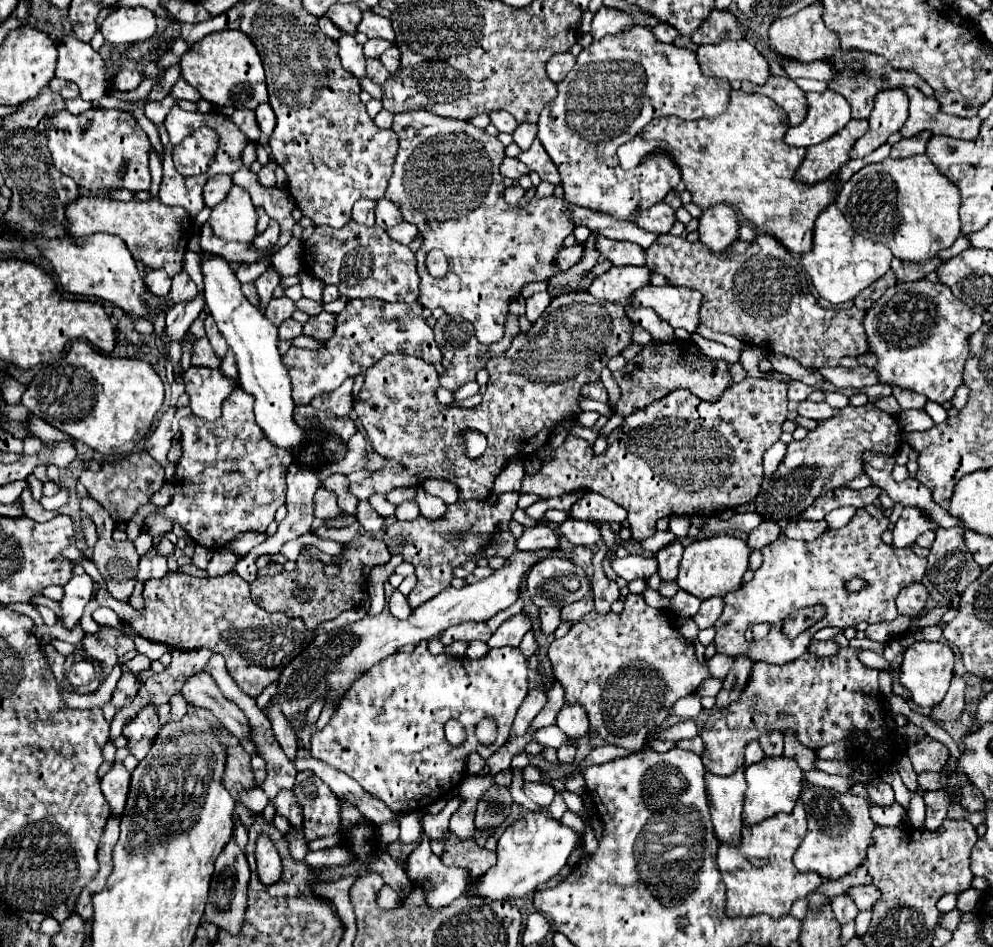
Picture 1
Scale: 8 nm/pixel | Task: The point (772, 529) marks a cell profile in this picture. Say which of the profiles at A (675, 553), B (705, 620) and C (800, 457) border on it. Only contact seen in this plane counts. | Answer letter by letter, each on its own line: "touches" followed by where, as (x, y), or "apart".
A: apart
B: apart
C: touches (774, 521)

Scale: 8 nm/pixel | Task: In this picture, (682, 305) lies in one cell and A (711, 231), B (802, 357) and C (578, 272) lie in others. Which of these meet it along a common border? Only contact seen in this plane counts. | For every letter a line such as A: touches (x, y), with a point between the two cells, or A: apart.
A: apart
B: touches (696, 291)
C: apart

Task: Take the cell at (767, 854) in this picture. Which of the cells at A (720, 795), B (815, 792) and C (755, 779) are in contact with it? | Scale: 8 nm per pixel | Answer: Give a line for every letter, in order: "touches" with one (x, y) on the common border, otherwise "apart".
A: touches (732, 844)
B: touches (800, 843)
C: touches (773, 815)

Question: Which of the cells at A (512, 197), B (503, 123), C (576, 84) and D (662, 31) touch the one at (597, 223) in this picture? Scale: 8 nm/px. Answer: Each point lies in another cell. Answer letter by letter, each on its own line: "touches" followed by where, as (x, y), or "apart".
A: apart
B: apart
C: touches (598, 211)
D: apart

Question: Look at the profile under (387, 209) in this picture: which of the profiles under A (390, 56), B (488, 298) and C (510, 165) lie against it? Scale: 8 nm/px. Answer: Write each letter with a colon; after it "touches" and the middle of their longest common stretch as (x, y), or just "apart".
A: apart
B: touches (396, 205)
C: apart

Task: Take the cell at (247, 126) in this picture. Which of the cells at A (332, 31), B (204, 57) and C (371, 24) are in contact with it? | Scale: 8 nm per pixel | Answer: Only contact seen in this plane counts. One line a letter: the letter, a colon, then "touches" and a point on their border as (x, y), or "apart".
A: apart
B: touches (246, 109)
C: apart

